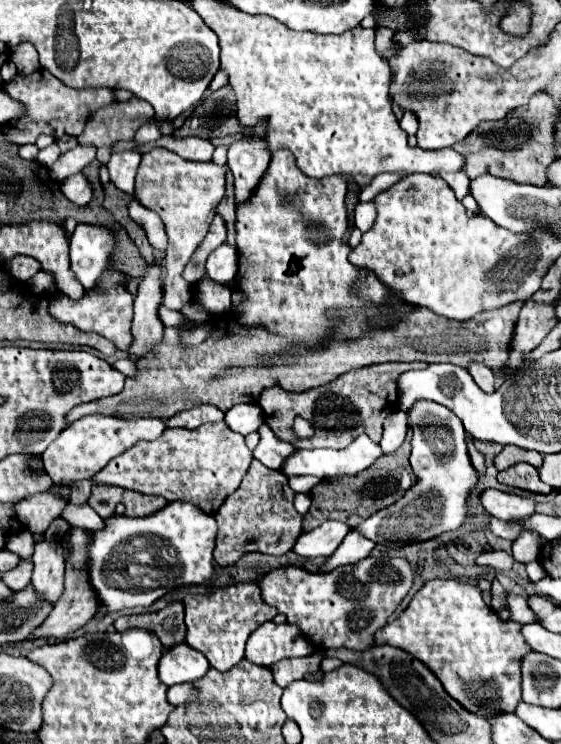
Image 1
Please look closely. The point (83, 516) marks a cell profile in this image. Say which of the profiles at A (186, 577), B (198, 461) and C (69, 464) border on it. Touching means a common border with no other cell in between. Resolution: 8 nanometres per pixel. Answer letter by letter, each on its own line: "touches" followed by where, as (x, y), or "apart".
A: touches (101, 528)
B: touches (77, 505)
C: apart

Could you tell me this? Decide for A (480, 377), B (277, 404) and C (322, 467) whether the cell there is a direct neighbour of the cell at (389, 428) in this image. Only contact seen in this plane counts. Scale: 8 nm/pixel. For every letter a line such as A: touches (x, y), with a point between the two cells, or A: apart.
A: apart
B: touches (384, 422)
C: touches (381, 448)

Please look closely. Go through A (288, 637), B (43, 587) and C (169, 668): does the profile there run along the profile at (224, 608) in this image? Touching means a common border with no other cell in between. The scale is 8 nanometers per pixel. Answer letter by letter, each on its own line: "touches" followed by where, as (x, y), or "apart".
A: touches (250, 634)
B: apart
C: touches (200, 653)

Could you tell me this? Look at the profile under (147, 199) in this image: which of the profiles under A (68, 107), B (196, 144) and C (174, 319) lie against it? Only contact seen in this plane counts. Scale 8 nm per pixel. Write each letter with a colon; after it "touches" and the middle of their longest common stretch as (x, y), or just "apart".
A: apart
B: touches (177, 154)
C: touches (170, 309)

